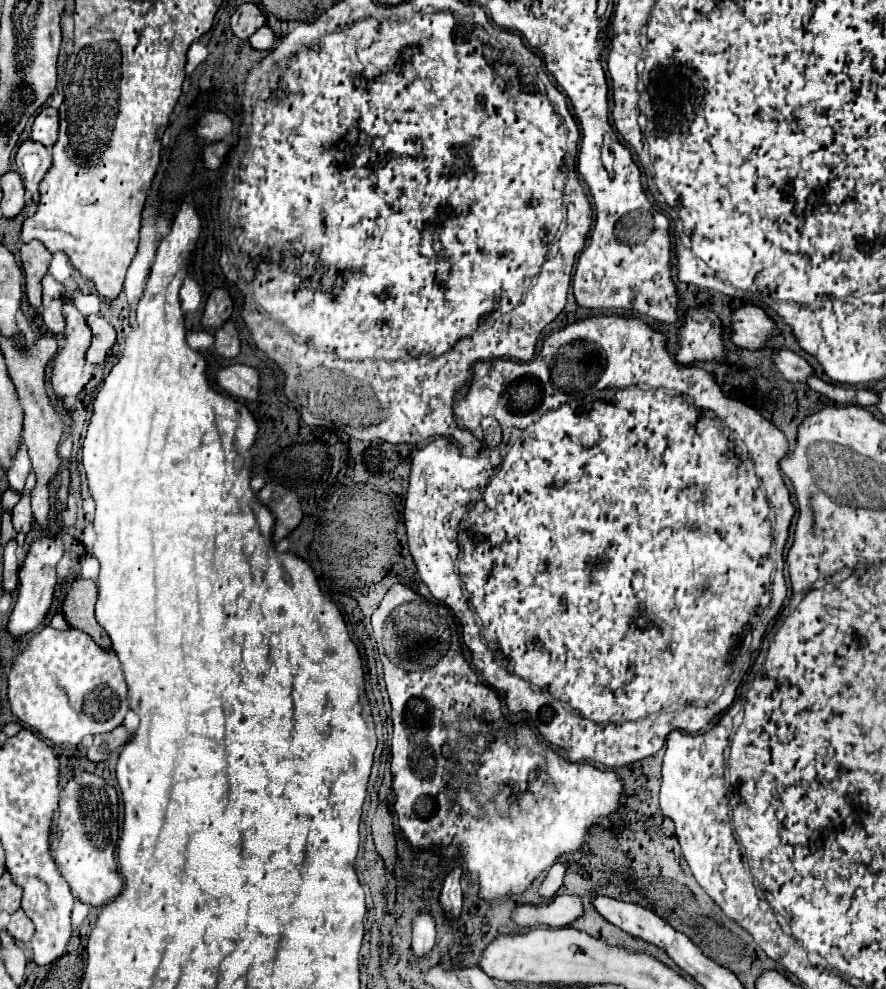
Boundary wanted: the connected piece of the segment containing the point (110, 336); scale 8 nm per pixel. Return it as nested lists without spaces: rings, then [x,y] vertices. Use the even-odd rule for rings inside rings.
[[[90,315],[86,323],[92,329],[92,345],[86,351],[86,361],[98,365],[106,359],[106,353],[112,349],[116,341],[116,331],[112,329],[112,325],[106,325],[104,319],[98,315]]]

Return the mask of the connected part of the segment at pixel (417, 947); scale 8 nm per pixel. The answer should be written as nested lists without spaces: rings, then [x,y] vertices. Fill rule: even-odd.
[[[422,911],[412,921],[412,949],[416,955],[426,955],[434,947],[434,919],[430,913]]]

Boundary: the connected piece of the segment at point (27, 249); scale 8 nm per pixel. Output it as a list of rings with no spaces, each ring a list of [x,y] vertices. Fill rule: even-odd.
[[[20,243],[20,261],[24,269],[24,295],[32,307],[40,307],[42,303],[42,277],[48,271],[52,253],[40,243]]]

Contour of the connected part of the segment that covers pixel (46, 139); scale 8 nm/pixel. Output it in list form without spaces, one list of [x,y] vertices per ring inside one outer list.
[[[44,107],[32,125],[30,139],[42,143],[44,147],[52,147],[58,139],[58,109]]]

